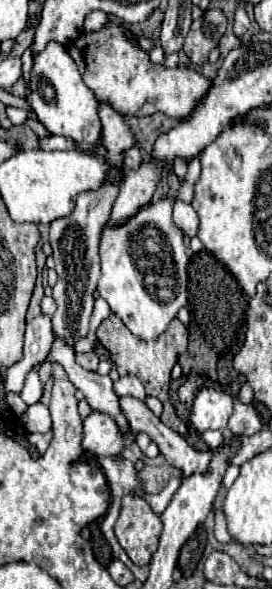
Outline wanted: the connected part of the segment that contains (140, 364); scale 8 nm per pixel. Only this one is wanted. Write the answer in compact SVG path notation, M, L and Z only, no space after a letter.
M111 315L111 317L107 317L99 325L97 339L99 339L99 345L103 345L109 351L111 359L117 365L119 375L135 375L135 377L139 377L141 383L143 383L143 387L145 387L145 391L147 391L147 395L153 395L153 397L157 397L163 403L161 421L167 427L171 427L173 431L185 435L187 425L181 423L179 417L175 415L175 409L169 403L169 393L167 391L169 391L169 383L171 383L171 369L177 363L177 357L187 349L187 327L179 319L175 319L175 321L171 321L171 325L163 333L163 337L159 337L155 341L139 341L139 339L135 339L129 333L129 329L119 321L119 317Z

